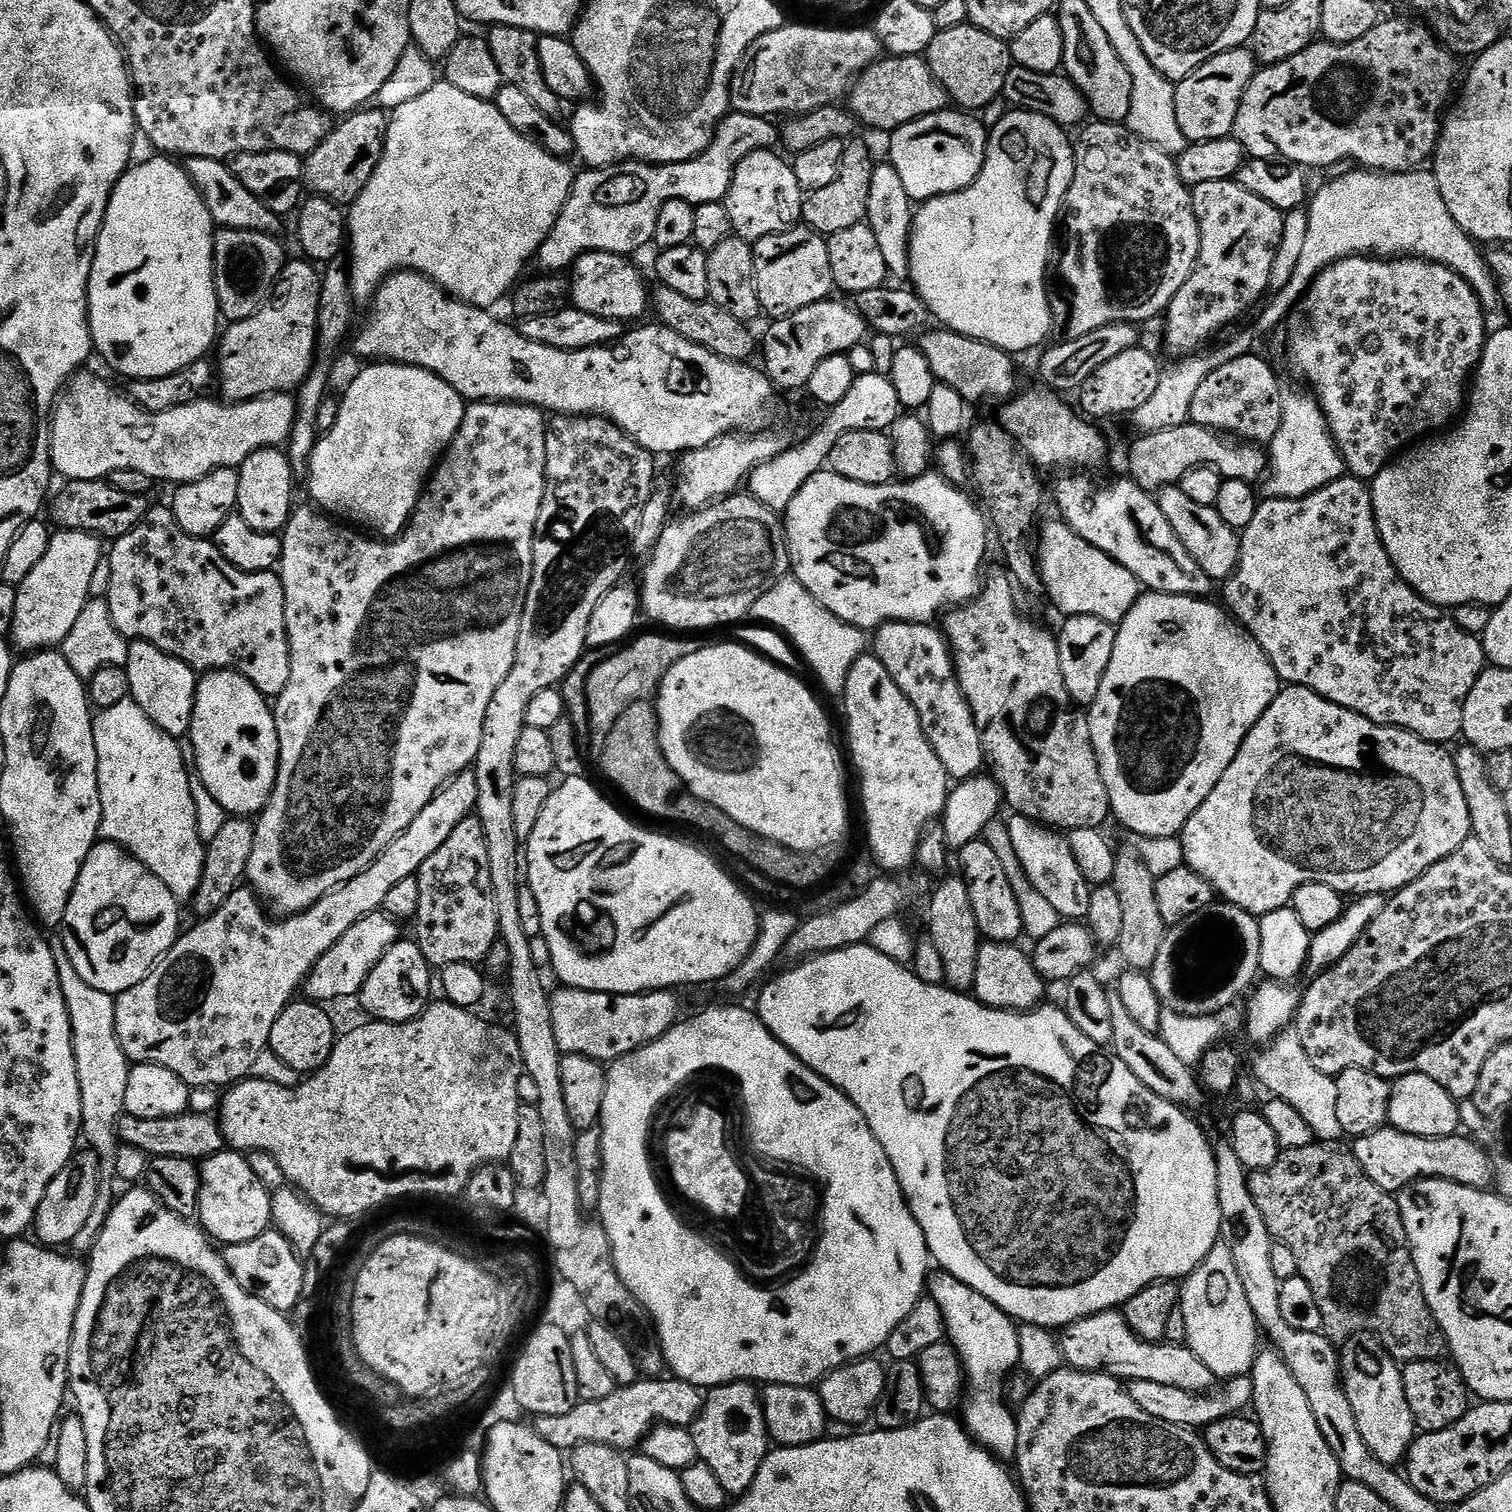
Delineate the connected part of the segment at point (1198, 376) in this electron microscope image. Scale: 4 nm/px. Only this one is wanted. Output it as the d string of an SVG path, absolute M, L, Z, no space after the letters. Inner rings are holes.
M1352 171L1356 172L1336 176L1317 192L1315 189L1306 208L1309 218L1306 246L1302 249L1301 260L1294 270L1293 278L1286 287L1269 297L1268 306L1252 326L1240 331L1222 346L1200 355L1183 357L1173 361L1174 364L1169 367L1167 365L1161 371L1153 397L1132 414L1135 426L1140 429L1138 431L1144 434L1160 432L1187 423L1195 391L1210 373L1235 358L1251 355L1258 340L1280 325L1291 308L1295 305L1297 307L1307 296L1316 273L1335 260L1347 256L1432 260L1458 273L1474 290L1485 309L1492 310L1495 304L1501 303L1500 289L1496 277L1488 269L1485 253L1479 252L1481 249L1477 241L1467 236L1458 222L1454 222L1450 210L1446 210L1446 202L1442 202L1442 190L1438 190L1438 182L1431 171Z

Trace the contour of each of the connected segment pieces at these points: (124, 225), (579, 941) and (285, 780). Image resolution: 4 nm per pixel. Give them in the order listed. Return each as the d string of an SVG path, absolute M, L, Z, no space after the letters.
M156 158L160 160L144 160L133 163L128 171L120 177L114 186L104 221L100 227L100 237L96 239L96 256L92 259L90 282L88 283L88 325L92 331L93 349L110 367L129 381L149 380L150 378L166 378L166 374L174 374L183 368L189 368L196 360L203 360L213 351L218 340L218 329L222 324L220 303L214 286L214 242L216 232L212 223L210 210L206 210L206 202L202 202L202 194L188 177L187 171L180 168L175 159Z
M570 776L553 787L550 798L546 798L546 810L534 825L534 834L526 841L526 887L538 898L538 914L542 914L542 935L550 946L551 971L556 972L559 983L565 988L581 988L591 992L610 994L638 994L661 990L680 990L683 984L712 984L723 982L726 974L733 972L750 954L760 932L761 913L756 904L703 852L692 844L683 844L672 836L660 832L647 832L631 824L594 785L584 776Z
M490 400L469 403L464 410L462 426L452 440L452 445L448 448L446 455L437 463L424 489L424 493L420 495L420 500L416 504L412 519L408 521L407 528L395 538L373 538L371 535L365 534L363 531L329 516L328 513L320 511L315 506L307 506L308 508L293 507L292 514L288 517L288 524L284 527L280 536L282 554L278 565L278 575L282 582L284 597L286 598L286 634L290 642L290 682L286 682L286 690L282 690L282 694L275 697L274 700L274 715L276 717L276 729L278 730L278 742L280 743L280 769L278 770L276 785L268 799L268 804L258 814L258 819L255 821L254 854L250 854L246 877L252 891L260 897L273 917L296 916L297 913L304 912L310 906L318 903L327 892L333 892L341 884L350 882L350 878L362 874L362 870L369 868L378 858L378 854L382 854L382 850L386 850L386 846L390 846L390 842L394 842L394 838L398 838L401 832L406 830L406 826L410 826L410 822L414 822L414 818L418 818L418 814L422 814L422 810L426 810L428 803L439 794L440 789L448 781L453 780L460 772L469 771L475 765L478 758L478 750L482 746L482 726L486 722L486 709L490 707L490 698L494 698L494 690L498 690L498 686L502 686L502 682L506 682L506 674L510 674L510 670L514 666L514 654L518 646L518 634L522 626L522 614L524 613L526 598L528 597L530 582L532 581L534 530L536 529L542 498L546 490L547 433L548 425L545 413L541 409L535 408L532 404L513 404L511 402L493 402Z

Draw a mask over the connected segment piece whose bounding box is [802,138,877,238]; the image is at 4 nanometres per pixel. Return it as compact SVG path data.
M852 138L845 143L842 150L842 166L838 166L838 175L834 177L834 182L829 182L823 190L814 190L804 197L803 223L825 238L839 234L849 226L863 224L867 218L870 182L877 161L872 160L871 146L860 139Z

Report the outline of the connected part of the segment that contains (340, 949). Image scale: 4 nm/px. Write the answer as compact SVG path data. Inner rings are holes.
M381 910L372 912L366 918L354 922L346 934L310 970L307 980L302 985L302 992L309 1001L328 1002L324 1000L344 1000L347 996L359 997L362 986L366 986L366 978L370 978L370 970L382 962L382 954L390 950L390 946L401 939L402 932L395 919Z

